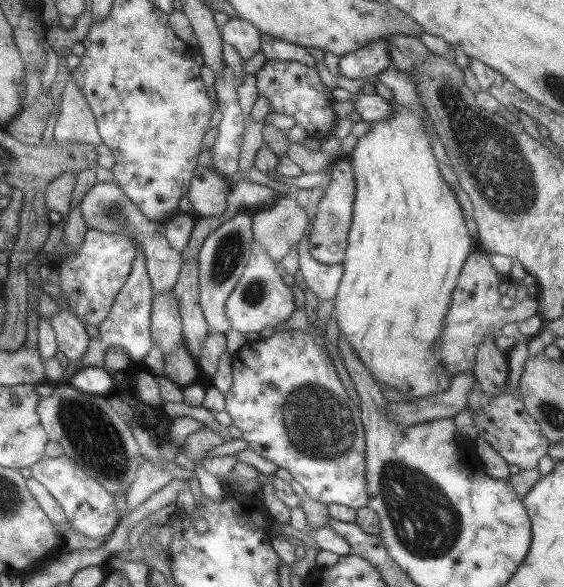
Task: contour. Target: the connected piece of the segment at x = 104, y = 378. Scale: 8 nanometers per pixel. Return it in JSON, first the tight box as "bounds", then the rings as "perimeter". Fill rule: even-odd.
{"bounds":[68,367,114,397],"perimeter":[[[83,367],[77,370],[68,383],[73,389],[92,397],[109,395],[114,389],[113,378],[102,367]]]}

